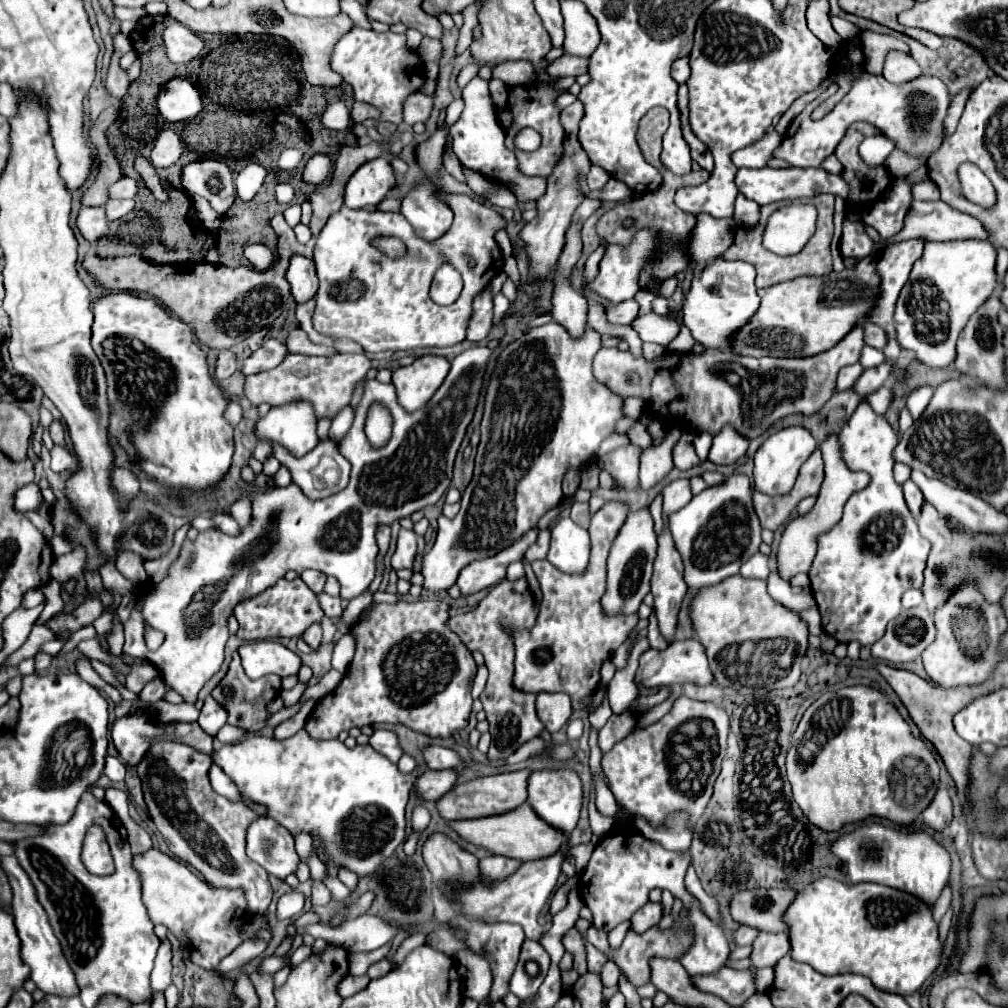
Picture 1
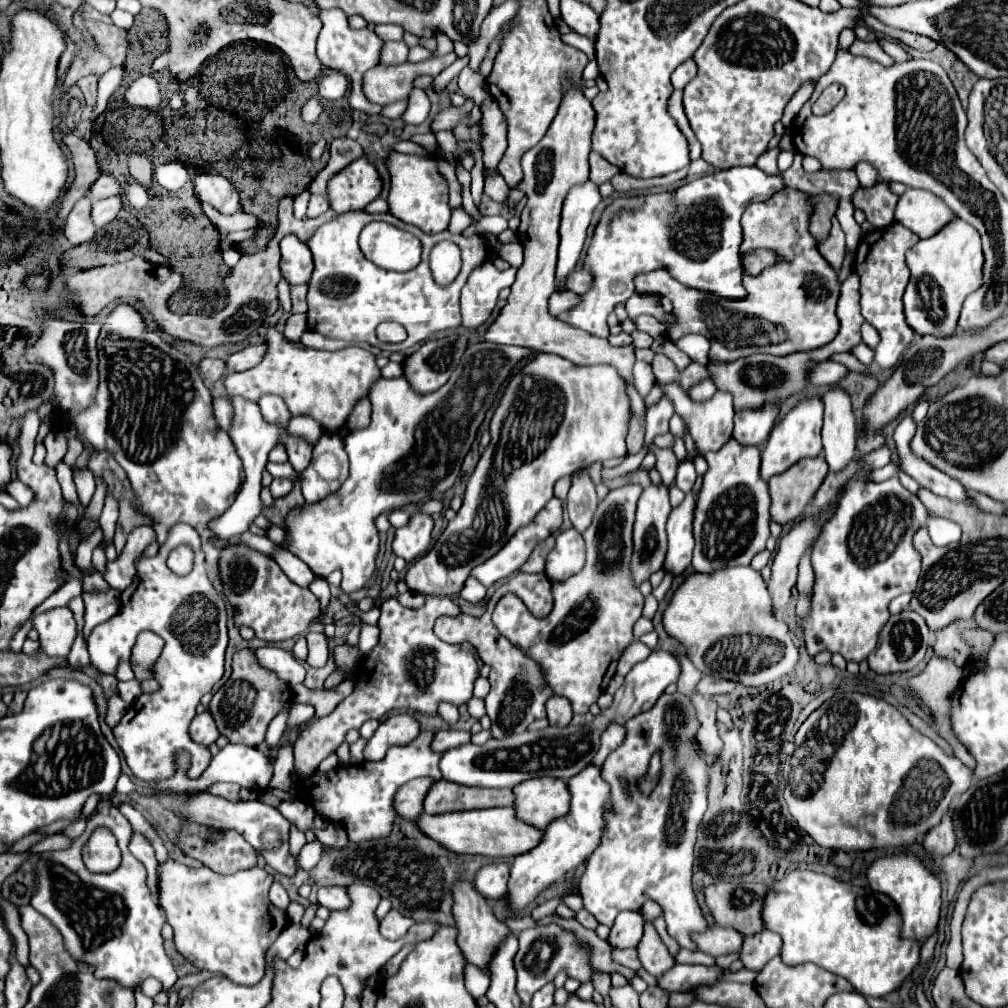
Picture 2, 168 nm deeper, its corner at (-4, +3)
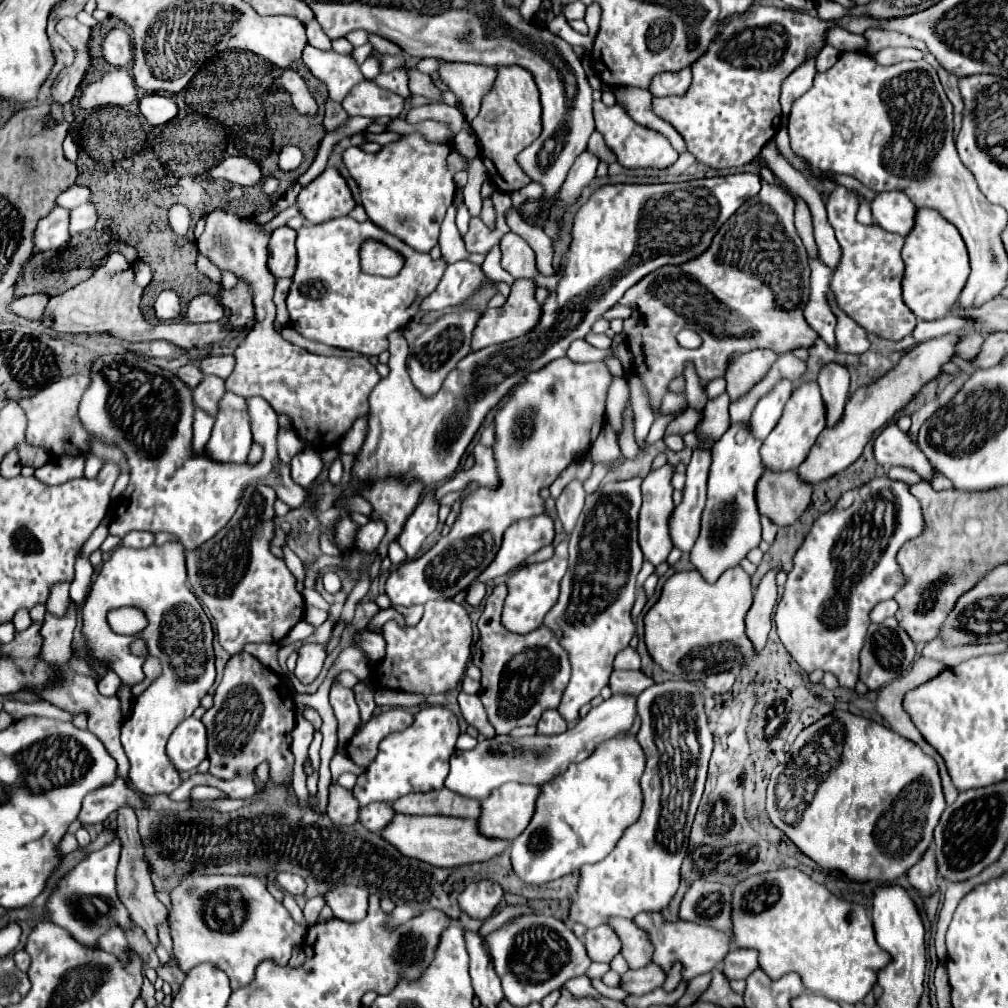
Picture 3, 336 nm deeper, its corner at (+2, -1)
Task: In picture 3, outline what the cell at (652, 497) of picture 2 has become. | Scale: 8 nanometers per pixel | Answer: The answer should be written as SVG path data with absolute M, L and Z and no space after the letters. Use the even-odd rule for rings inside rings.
M663 465L661 469L655 469L651 471L645 479L643 479L643 485L641 485L641 491L643 491L643 507L639 511L639 547L645 555L645 559L649 563L653 563L655 567L659 563L663 563L667 559L667 555L671 553L673 545L671 545L671 539L669 539L669 531L667 531L667 519L673 511L673 499L671 499L671 493L673 493L673 487L671 487L671 475L673 475L673 467L671 465Z

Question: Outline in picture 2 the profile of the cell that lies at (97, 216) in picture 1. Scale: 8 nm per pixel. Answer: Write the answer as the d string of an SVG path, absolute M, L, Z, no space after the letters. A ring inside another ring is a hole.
M85 197L79 199L75 203L75 207L71 209L69 219L65 219L63 235L67 237L67 241L71 245L81 245L81 243L93 239L93 235L95 235L95 225L93 225L93 221L89 221L89 205L91 205L89 199L85 199Z

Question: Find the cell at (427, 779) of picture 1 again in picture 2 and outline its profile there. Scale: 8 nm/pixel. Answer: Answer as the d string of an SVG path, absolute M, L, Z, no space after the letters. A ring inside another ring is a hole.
M417 779L417 781L405 783L395 793L395 799L393 799L395 813L403 819L415 819L423 811L421 801L425 799L425 793L429 791L429 785L433 785L433 781L429 781L429 779Z

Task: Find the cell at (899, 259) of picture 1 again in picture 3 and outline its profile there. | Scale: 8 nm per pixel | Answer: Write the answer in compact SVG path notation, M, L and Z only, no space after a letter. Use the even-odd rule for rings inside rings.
M833 193L827 197L829 223L835 229L837 241L843 249L841 263L833 275L831 289L835 293L839 309L843 309L853 321L857 321L867 333L881 339L901 341L915 329L915 315L905 307L901 299L903 277L903 237L885 231L881 225L861 225L855 221L859 201L847 193Z

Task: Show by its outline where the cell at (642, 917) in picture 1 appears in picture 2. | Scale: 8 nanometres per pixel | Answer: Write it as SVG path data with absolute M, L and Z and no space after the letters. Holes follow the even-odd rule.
M621 913L615 923L611 925L611 933L607 943L615 949L627 949L627 947L635 947L637 941L641 939L641 929L643 929L643 917L641 913Z

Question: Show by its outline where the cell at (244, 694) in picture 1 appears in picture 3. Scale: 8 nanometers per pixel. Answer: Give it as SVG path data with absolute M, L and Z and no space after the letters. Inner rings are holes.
M237 653L227 661L223 679L213 697L213 707L205 711L201 721L207 729L207 741L209 741L209 747L207 747L207 753L211 759L209 771L215 777L231 779L237 773L253 773L261 761L269 761L273 781L275 783L289 781L289 775L293 771L293 753L291 753L289 733L295 727L295 701L293 701L293 693L287 681L273 669L265 667L259 659L255 659L249 653Z

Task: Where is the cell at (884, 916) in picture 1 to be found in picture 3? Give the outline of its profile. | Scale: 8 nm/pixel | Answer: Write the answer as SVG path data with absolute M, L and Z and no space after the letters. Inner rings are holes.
M781 869L781 871L771 871L771 873L763 873L763 875L753 875L753 877L747 877L745 881L737 883L735 885L735 897L733 897L733 935L735 935L735 943L739 947L749 947L749 949L757 949L759 951L759 967L773 979L779 979L783 977L785 973L799 973L801 979L803 979L803 985L813 991L813 993L819 993L827 999L833 999L837 1003L859 1003L865 999L865 995L873 989L873 985L877 985L877 973L881 969L885 969L887 961L891 961L891 957L887 957L887 953L883 953L875 941L875 931L873 931L873 925L871 925L871 917L869 917L869 911L859 905L859 903L853 903L853 901L845 901L841 897L835 897L825 885L813 881L809 875L805 875L803 871L799 869Z

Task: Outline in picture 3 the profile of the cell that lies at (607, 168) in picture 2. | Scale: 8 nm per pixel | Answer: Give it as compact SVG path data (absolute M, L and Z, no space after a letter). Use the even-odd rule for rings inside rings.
M597 131L589 137L589 147L587 147L587 151L589 151L589 153L593 153L599 161L605 161L607 165L615 163L615 155L609 151L609 147L605 145L603 137L601 137Z

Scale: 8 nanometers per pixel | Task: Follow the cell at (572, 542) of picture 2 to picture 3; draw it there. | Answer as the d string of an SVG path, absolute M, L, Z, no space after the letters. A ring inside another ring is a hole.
M567 539L555 547L555 555L551 559L533 563L533 565L523 565L521 569L517 569L507 579L509 595L505 599L505 607L503 607L503 615L501 615L503 625L509 631L521 633L521 635L541 627L543 617L547 615L547 611L555 605L555 599L559 597L559 581L565 575L565 571L567 571Z

